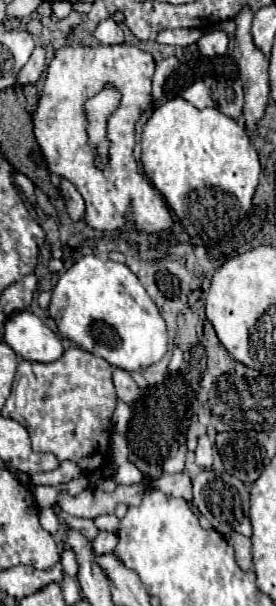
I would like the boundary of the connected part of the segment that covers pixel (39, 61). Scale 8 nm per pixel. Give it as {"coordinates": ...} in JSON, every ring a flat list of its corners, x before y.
{"coordinates":[[36,47,30,61,20,69,20,75,18,75,18,83,20,85,34,85,42,79,42,73,44,73,44,67,46,67,46,59,44,59,44,49,42,47]]}

